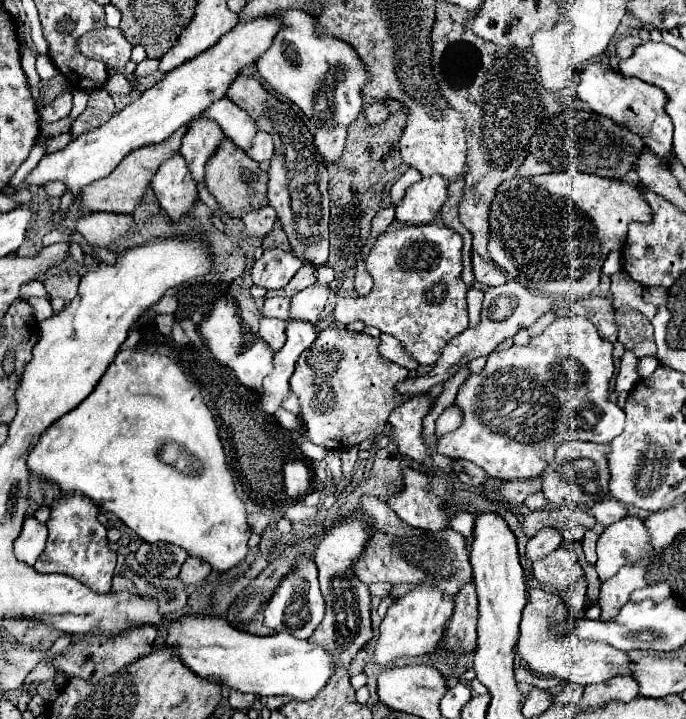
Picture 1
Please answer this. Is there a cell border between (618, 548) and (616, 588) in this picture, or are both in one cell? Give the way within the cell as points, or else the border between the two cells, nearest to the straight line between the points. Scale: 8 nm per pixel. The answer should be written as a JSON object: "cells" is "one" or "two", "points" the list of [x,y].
{"cells":"two","points":[[601,583],[611,580],[622,568],[633,567],[633,565],[639,564],[641,562],[646,562],[646,564],[648,564]]}

